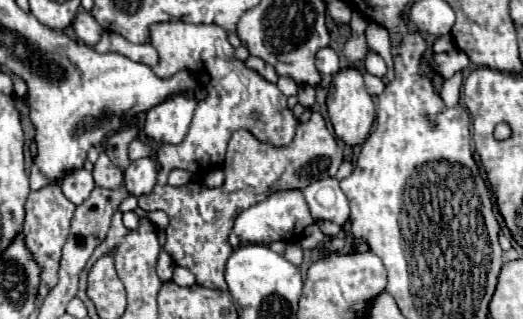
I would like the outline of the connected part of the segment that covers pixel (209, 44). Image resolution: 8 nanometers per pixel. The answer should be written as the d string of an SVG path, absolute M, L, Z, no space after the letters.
M183 20L163 22L151 28L151 44L157 48L161 58L153 68L157 76L167 78L177 70L189 70L209 92L209 96L195 108L187 138L177 146L163 144L157 150L159 178L165 178L167 182L169 172L175 168L189 172L219 168L225 160L227 142L239 128L251 130L261 142L271 146L283 146L293 140L297 118L287 106L287 96L277 88L277 84L267 82L259 72L247 68L245 62L235 58L235 48L229 44L225 30L215 24L189 24Z

